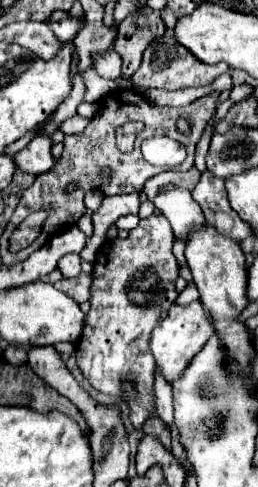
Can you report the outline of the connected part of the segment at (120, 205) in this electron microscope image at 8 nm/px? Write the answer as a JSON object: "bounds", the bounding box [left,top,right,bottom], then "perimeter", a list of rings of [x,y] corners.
{"bounds":[80,193,140,263],"perimeter":[[[130,193],[130,195],[114,195],[114,197],[104,197],[100,209],[92,215],[94,221],[94,235],[88,239],[86,247],[82,249],[80,257],[86,259],[88,263],[94,261],[94,253],[98,251],[98,247],[106,241],[106,231],[108,227],[122,215],[128,213],[138,213],[140,207],[140,199],[138,195]]]}

